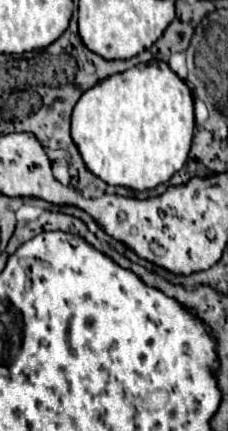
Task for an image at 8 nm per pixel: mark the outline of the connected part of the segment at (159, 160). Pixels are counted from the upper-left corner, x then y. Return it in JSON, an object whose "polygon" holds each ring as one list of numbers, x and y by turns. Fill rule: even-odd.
{"polygon":[[165,61,139,63,125,73,111,75,93,89,85,91,73,107,71,139,89,173,107,185,121,185,133,191,149,191,159,183,169,181,187,161,195,129,193,95,185,81,181,81]]}

